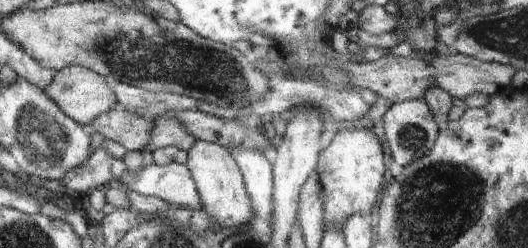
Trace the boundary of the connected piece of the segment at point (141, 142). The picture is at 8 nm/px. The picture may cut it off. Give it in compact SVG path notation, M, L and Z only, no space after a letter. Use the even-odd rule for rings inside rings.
M118 108L100 115L90 125L91 133L99 132L103 137L123 145L127 151L145 150L154 130L154 122L140 114Z

